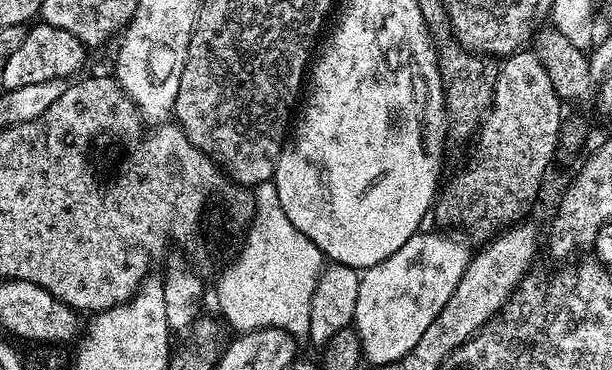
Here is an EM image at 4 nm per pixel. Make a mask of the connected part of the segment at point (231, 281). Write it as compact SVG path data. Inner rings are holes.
M274 181L262 182L254 187L255 219L247 229L242 239L243 251L239 259L220 276L215 282L215 298L219 301L218 313L228 327L231 326L239 334L248 334L261 328L281 328L289 332L296 340L308 337L310 304L313 301L313 292L317 286L319 275L325 267L323 254L297 228L293 228L293 220L285 216L285 208L281 208L281 200L277 200L277 188Z

